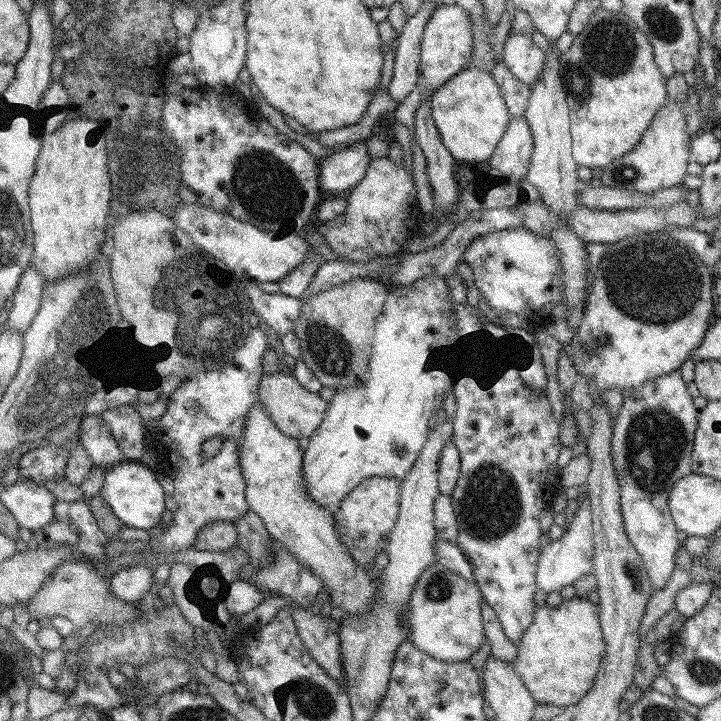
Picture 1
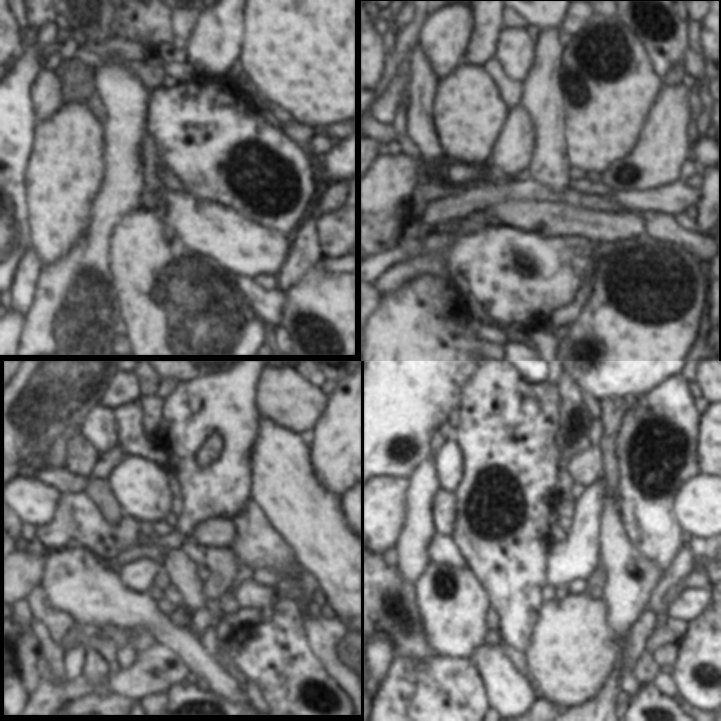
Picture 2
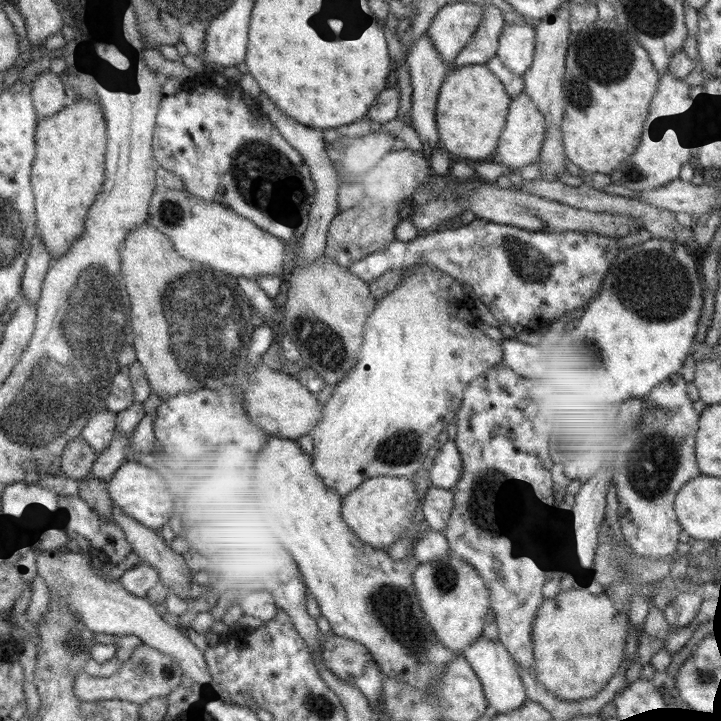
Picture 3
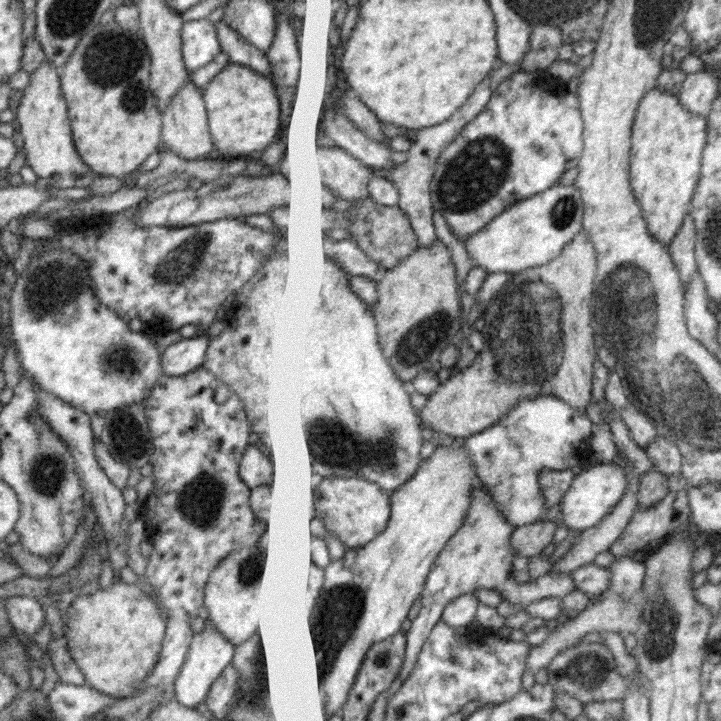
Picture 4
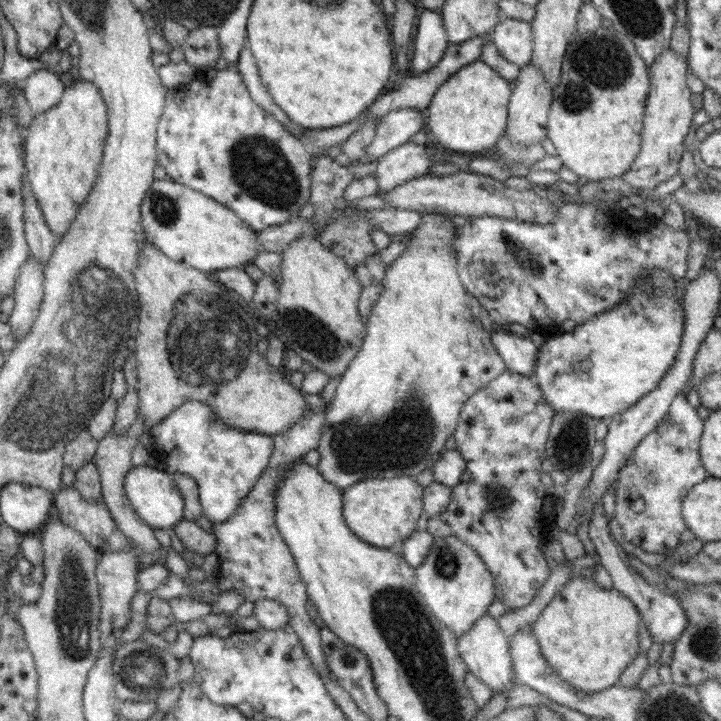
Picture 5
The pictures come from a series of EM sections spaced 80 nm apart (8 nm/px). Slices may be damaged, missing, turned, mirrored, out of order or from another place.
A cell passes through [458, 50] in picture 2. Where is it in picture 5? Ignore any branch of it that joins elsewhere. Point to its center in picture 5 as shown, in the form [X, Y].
[475, 13]

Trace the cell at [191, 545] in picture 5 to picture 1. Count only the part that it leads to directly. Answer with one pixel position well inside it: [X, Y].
[220, 537]

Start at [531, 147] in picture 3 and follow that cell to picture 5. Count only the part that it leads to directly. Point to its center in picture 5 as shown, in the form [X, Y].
[528, 107]

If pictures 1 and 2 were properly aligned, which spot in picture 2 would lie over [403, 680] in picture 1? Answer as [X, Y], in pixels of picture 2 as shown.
[406, 680]

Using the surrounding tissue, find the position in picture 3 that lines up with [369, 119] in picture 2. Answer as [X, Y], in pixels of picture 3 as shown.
[372, 118]

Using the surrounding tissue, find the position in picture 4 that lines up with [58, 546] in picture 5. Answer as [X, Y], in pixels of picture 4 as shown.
[683, 546]

